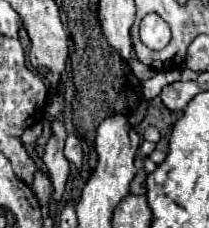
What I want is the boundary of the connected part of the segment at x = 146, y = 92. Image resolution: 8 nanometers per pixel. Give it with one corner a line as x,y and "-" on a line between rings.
172,69
172,71
160,71
156,73
152,79
148,79
141,83
141,97
144,100
150,100
159,96
163,87
174,83
180,79
180,69

